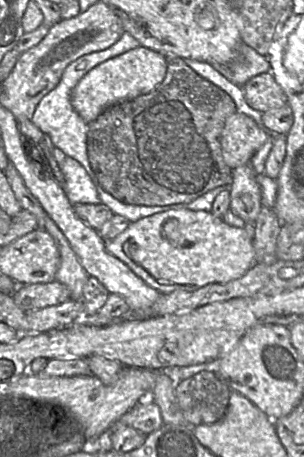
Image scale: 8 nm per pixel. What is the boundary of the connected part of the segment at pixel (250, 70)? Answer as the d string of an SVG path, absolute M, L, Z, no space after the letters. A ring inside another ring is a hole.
M241 42L236 58L229 64L234 84L243 87L250 78L270 71L267 56L260 55L254 49Z

